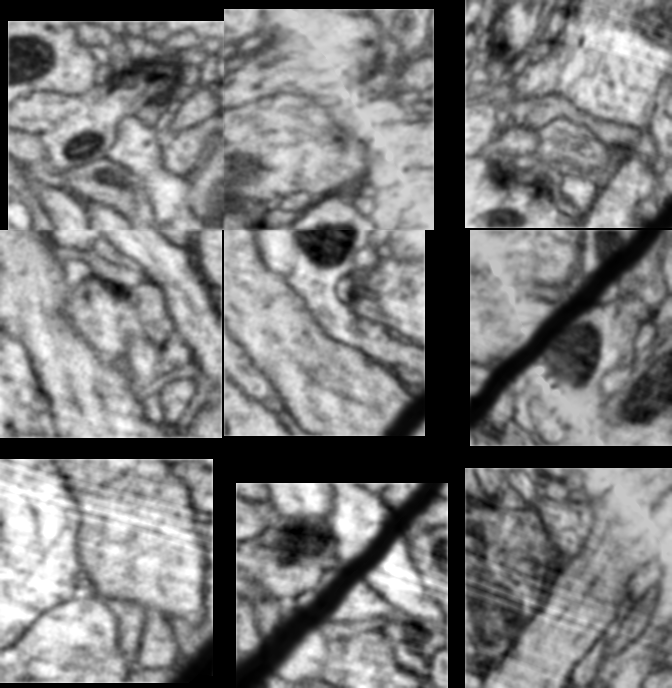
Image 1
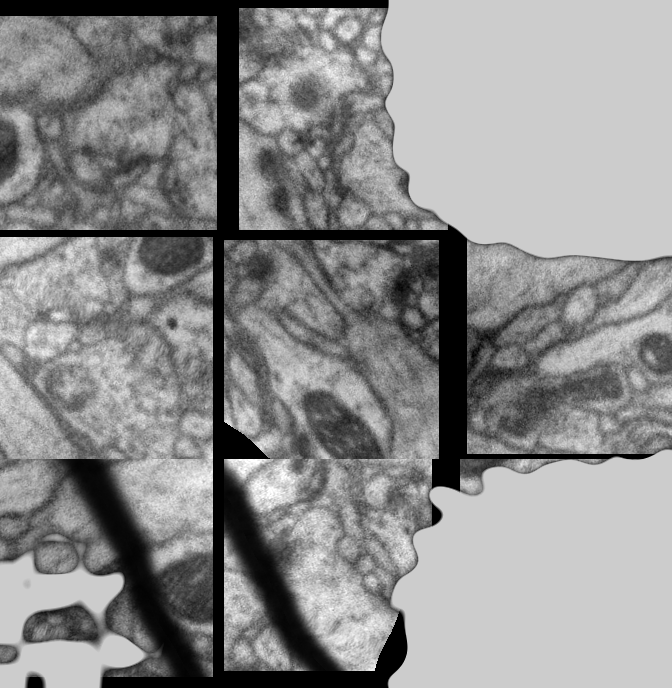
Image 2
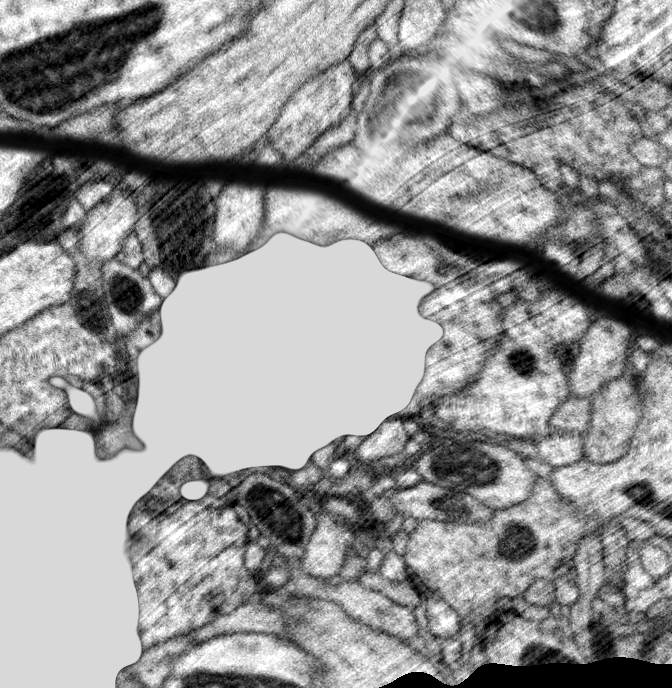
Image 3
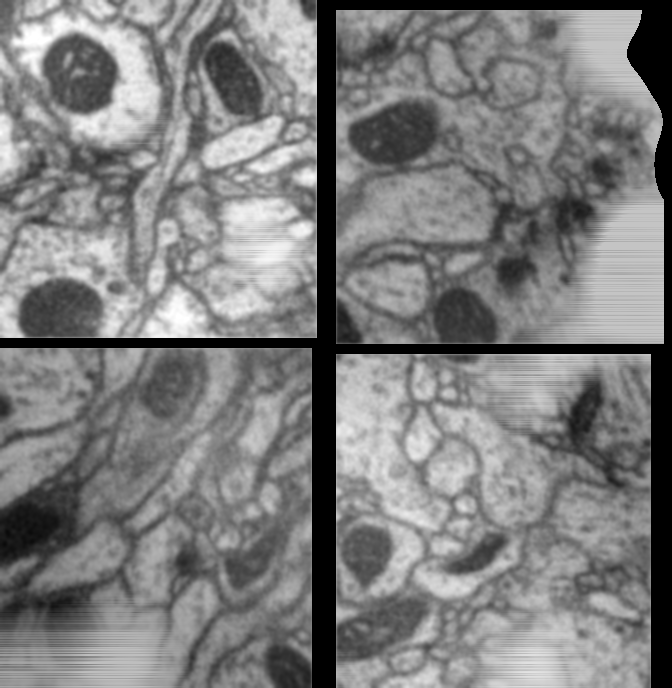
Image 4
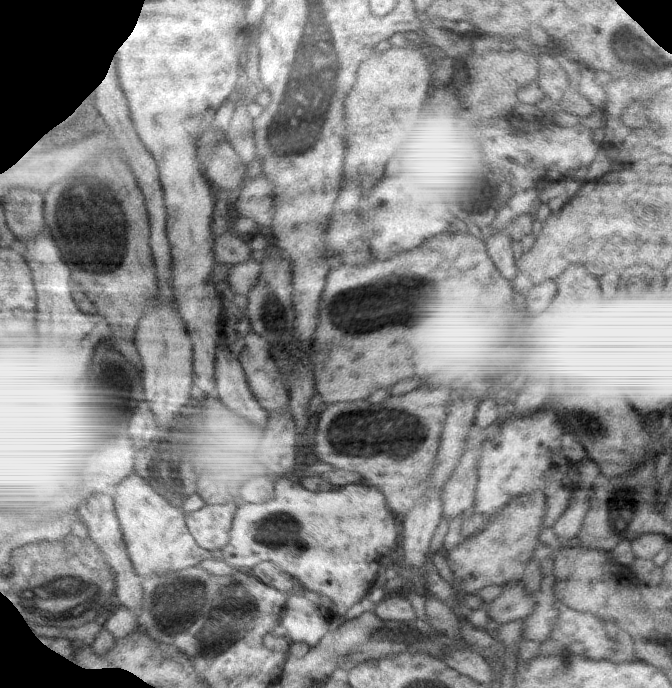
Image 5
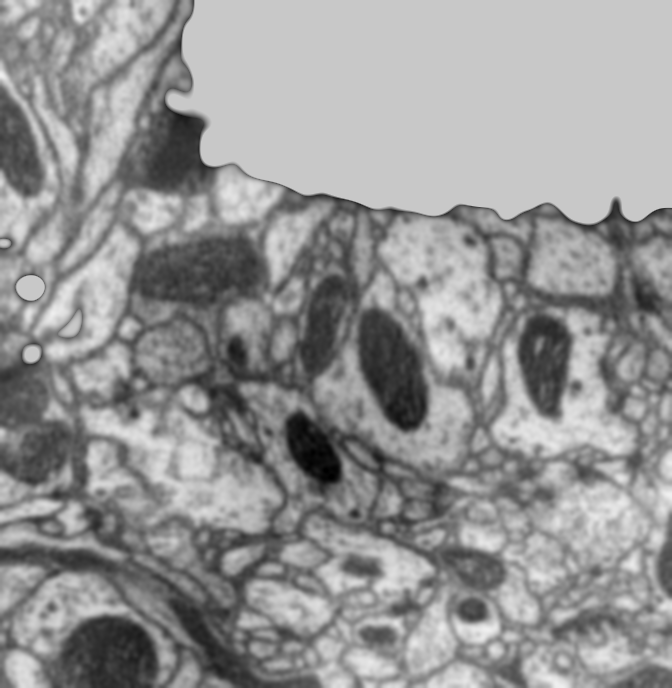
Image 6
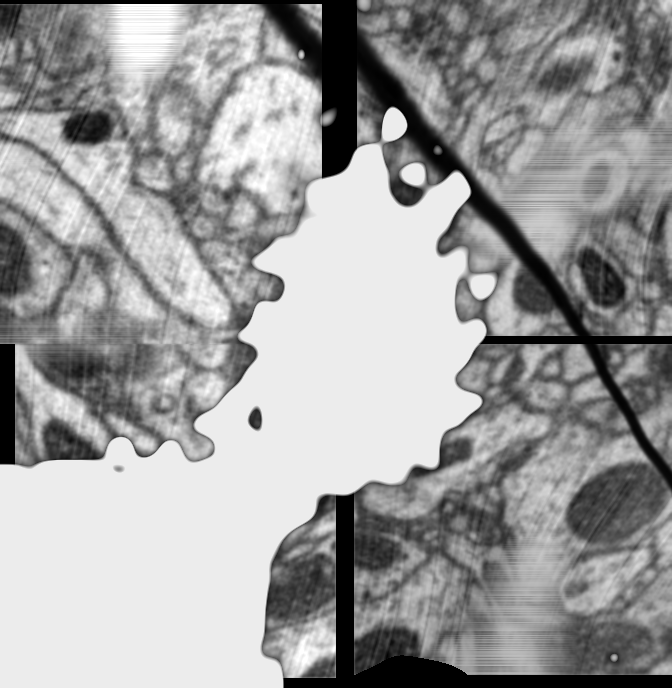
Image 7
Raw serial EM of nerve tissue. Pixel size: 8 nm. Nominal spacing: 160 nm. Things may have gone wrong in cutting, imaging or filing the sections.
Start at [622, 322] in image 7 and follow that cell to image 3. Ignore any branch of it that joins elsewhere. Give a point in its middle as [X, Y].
[468, 569]

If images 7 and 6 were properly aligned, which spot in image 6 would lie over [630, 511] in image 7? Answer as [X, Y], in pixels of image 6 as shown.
[109, 679]

